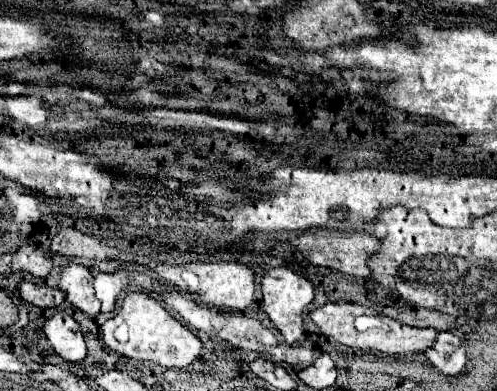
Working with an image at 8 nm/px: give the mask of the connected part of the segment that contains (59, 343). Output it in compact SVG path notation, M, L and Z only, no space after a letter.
M55 313L53 317L49 317L45 321L43 331L45 331L45 337L49 339L49 343L53 345L55 353L61 355L65 361L79 363L85 359L87 349L85 349L83 333L71 315Z

